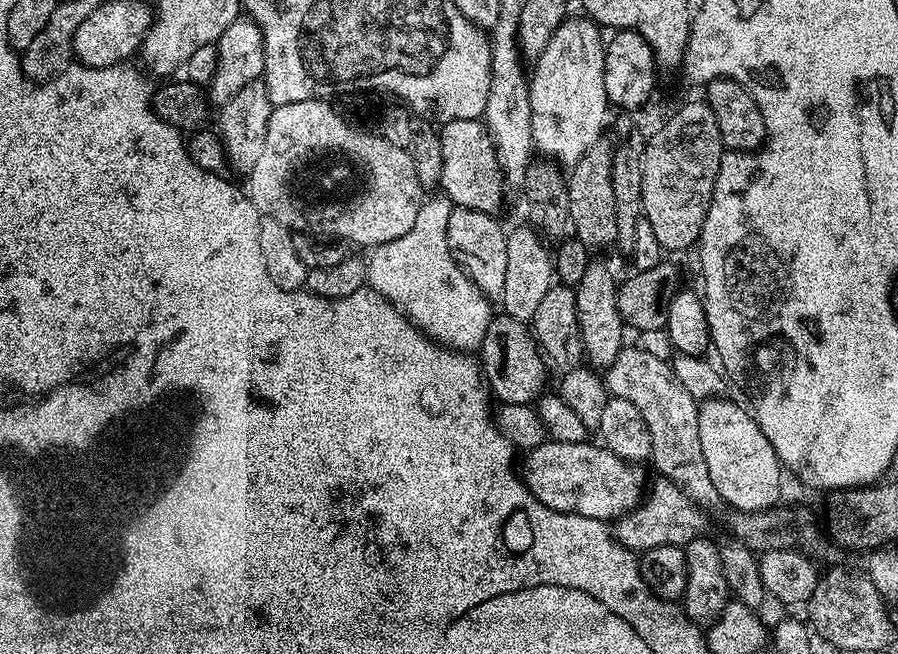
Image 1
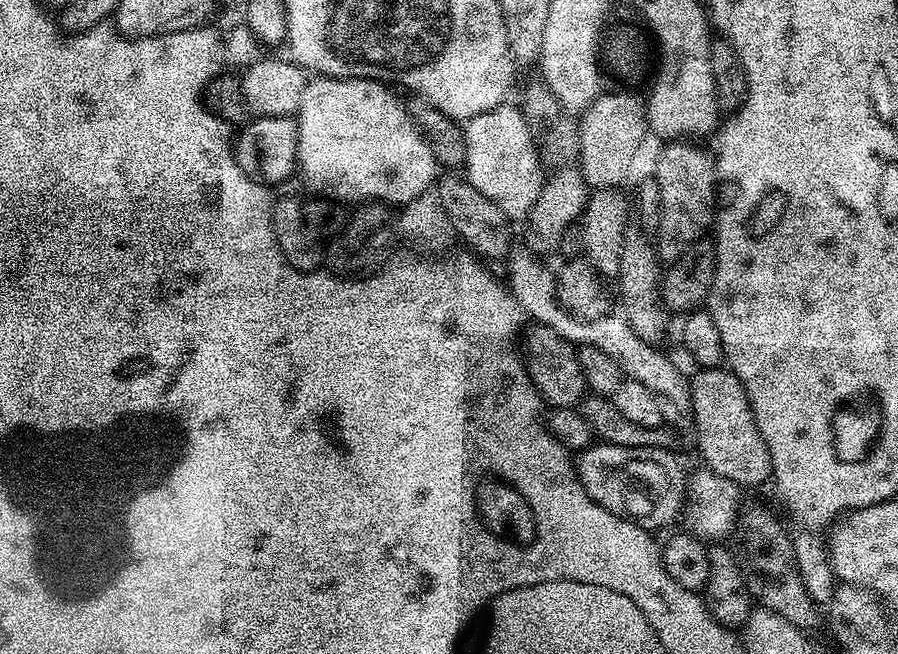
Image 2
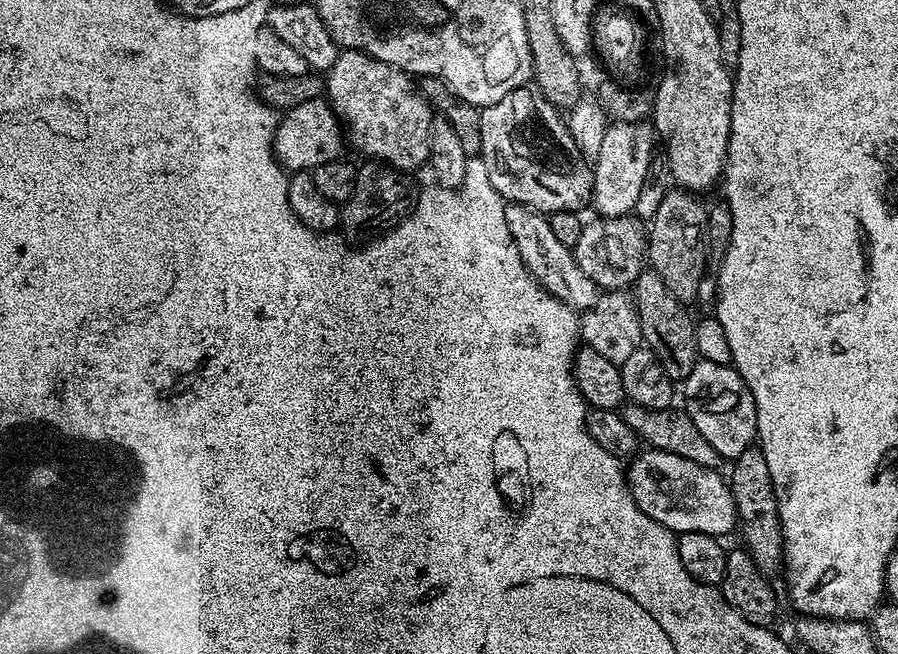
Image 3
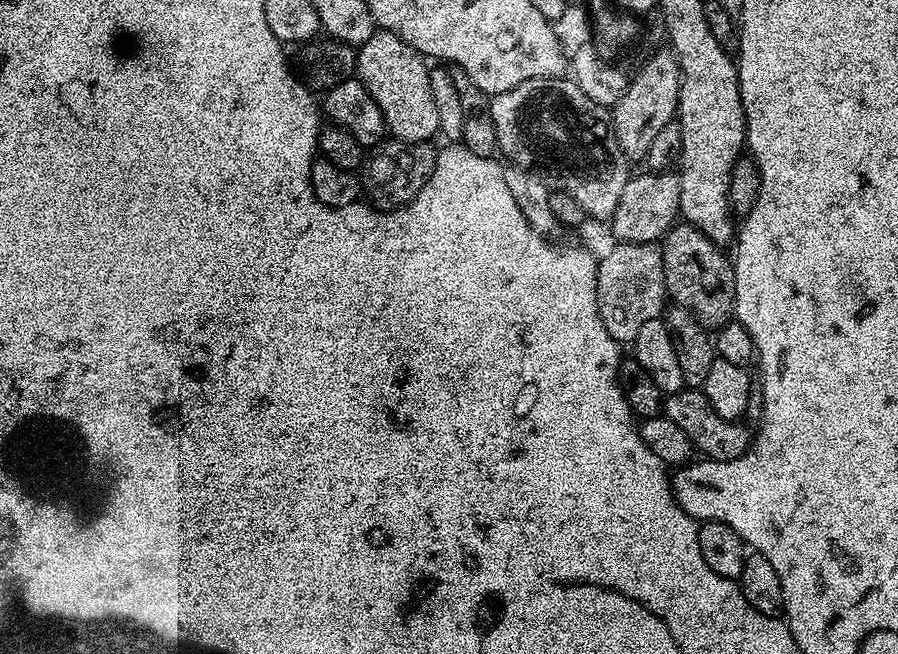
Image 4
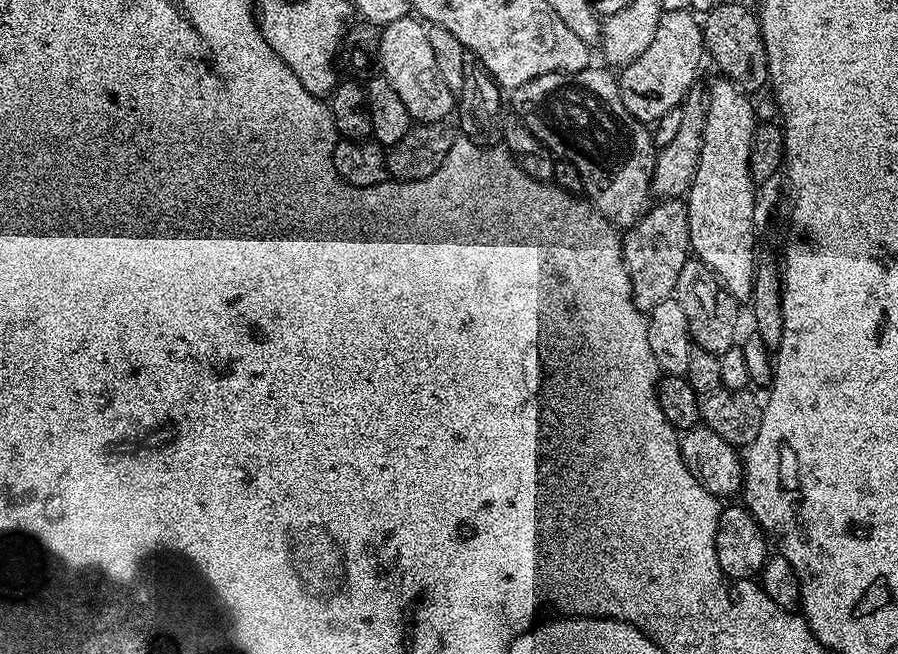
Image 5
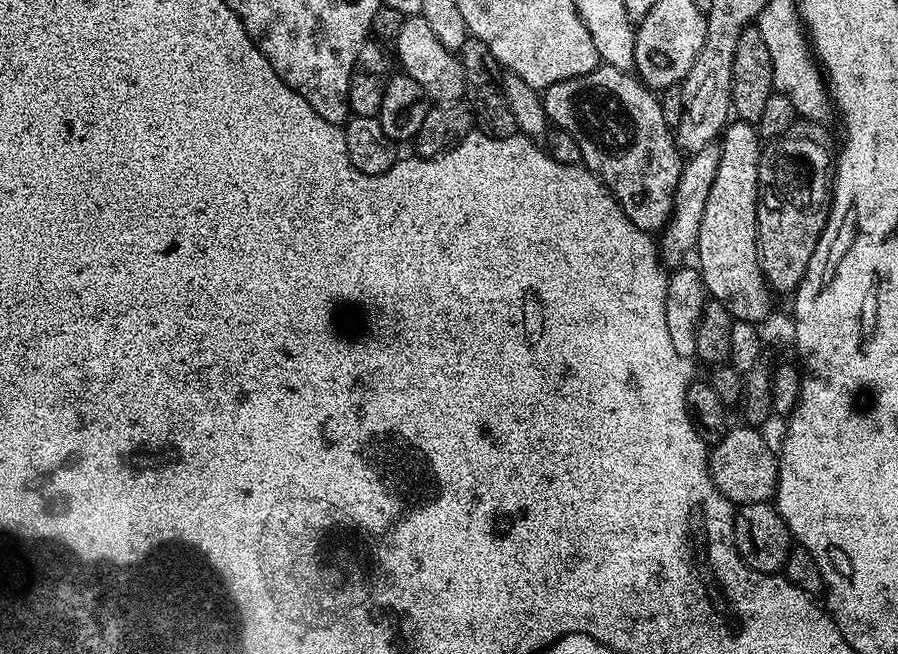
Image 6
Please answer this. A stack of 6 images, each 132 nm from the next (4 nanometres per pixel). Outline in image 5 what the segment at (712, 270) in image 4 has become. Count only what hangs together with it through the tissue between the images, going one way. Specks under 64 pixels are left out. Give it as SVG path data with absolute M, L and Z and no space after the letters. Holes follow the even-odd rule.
M690 258L678 274L674 299L686 314L688 332L695 347L715 356L726 354L726 350L737 347L736 323L740 320L741 305L721 286L720 280L712 273L712 268L700 260Z

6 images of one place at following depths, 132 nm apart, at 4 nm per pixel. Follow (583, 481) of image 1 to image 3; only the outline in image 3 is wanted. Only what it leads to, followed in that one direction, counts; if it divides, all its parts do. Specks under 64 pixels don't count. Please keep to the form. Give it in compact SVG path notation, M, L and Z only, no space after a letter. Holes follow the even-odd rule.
M655 450L641 451L626 468L628 491L639 508L654 518L654 522L677 534L701 532L724 538L732 527L737 527L738 519L729 481L720 474L690 462L690 458L678 458L678 454Z

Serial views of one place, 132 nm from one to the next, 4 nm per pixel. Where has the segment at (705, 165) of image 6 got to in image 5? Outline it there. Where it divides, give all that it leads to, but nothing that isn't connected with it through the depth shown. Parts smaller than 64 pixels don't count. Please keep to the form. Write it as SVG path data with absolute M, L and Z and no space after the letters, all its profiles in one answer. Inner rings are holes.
M666 198L656 203L622 236L624 265L632 280L632 294L637 305L644 310L651 310L655 304L675 293L678 274L682 274L682 266L686 266L690 259L692 246L687 203L680 198Z

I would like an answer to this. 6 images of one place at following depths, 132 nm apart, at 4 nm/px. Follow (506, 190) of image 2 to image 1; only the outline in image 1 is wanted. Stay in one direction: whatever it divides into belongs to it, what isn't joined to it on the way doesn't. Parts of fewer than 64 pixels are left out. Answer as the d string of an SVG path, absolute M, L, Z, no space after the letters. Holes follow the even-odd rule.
M483 119L449 120L439 129L442 142L442 178L440 188L457 208L469 208L489 214L499 213L504 204L506 181L500 171L492 135Z

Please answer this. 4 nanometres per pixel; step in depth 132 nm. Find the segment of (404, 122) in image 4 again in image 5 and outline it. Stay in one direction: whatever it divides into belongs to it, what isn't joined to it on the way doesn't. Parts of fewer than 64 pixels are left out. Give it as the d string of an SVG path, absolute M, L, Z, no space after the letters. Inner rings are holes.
M409 14L398 18L398 22L390 22L383 25L378 45L379 52L379 71L390 82L390 86L394 86L394 90L398 93L398 98L402 98L404 103L404 111L409 112L412 118L438 124L447 121L449 119L447 116L451 112L453 115L454 109L458 104L457 97L446 86L446 82L442 82L442 78L438 74L438 66L434 62L434 49L430 47L428 28L419 19Z

